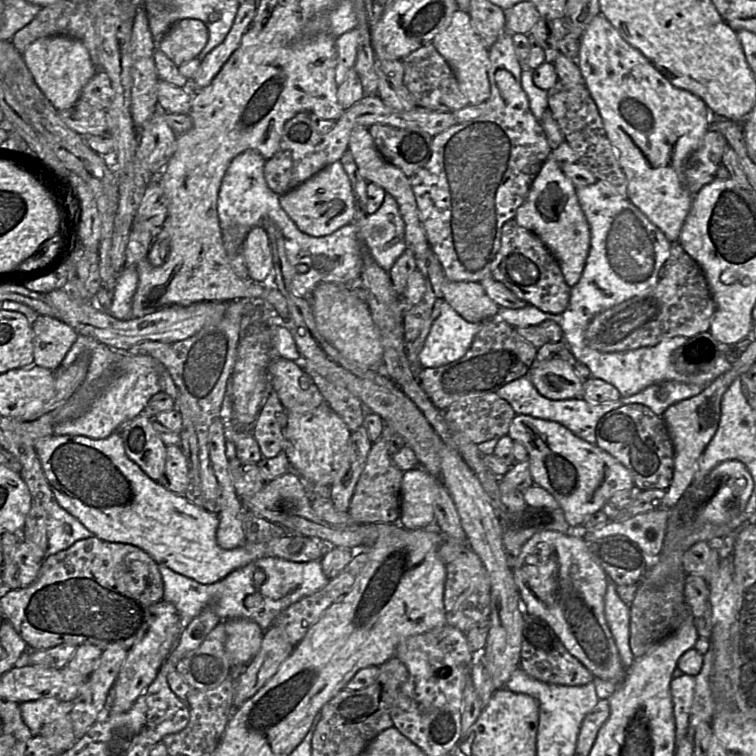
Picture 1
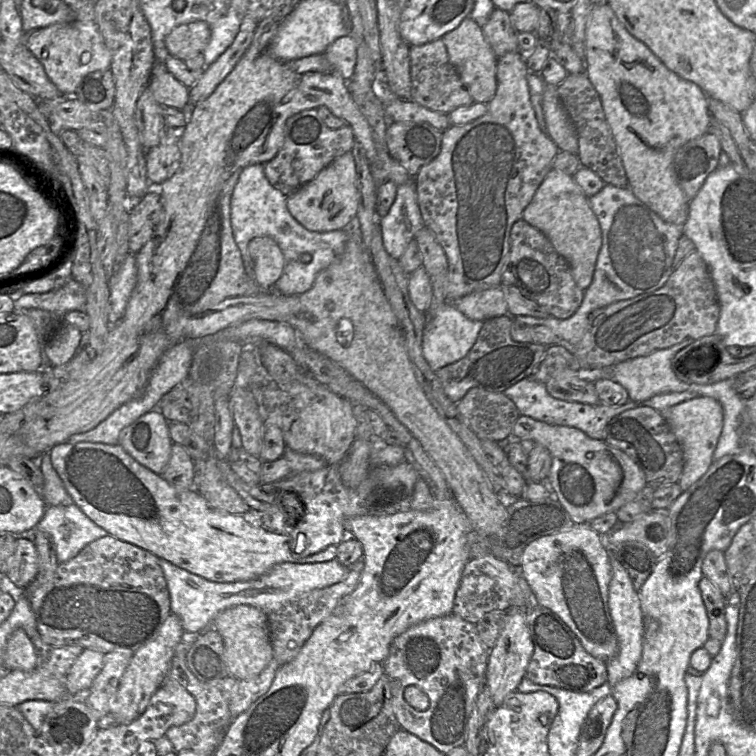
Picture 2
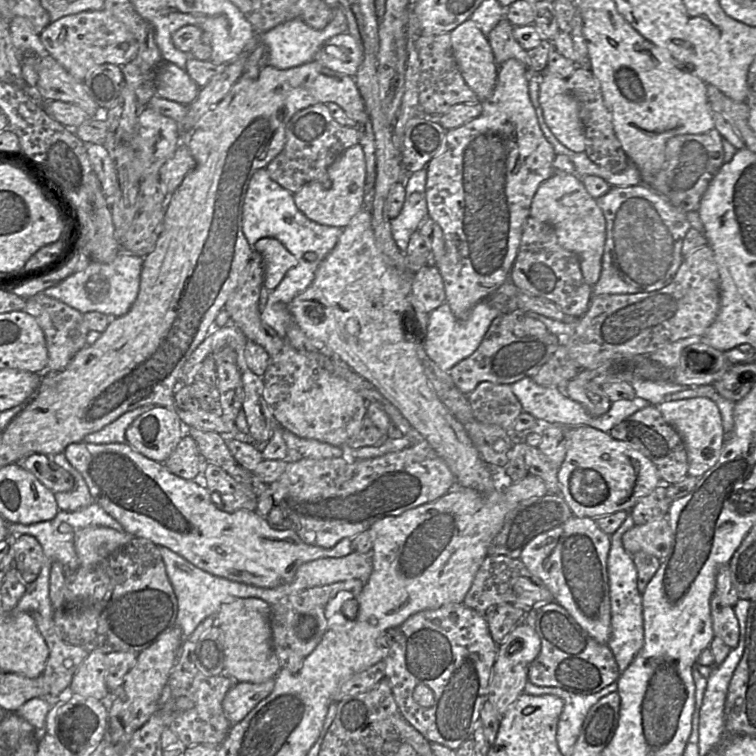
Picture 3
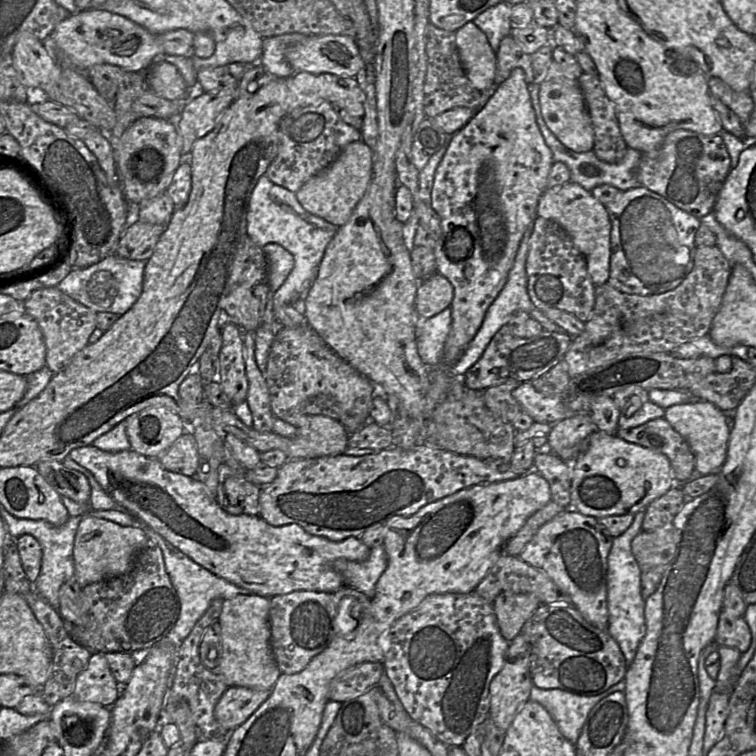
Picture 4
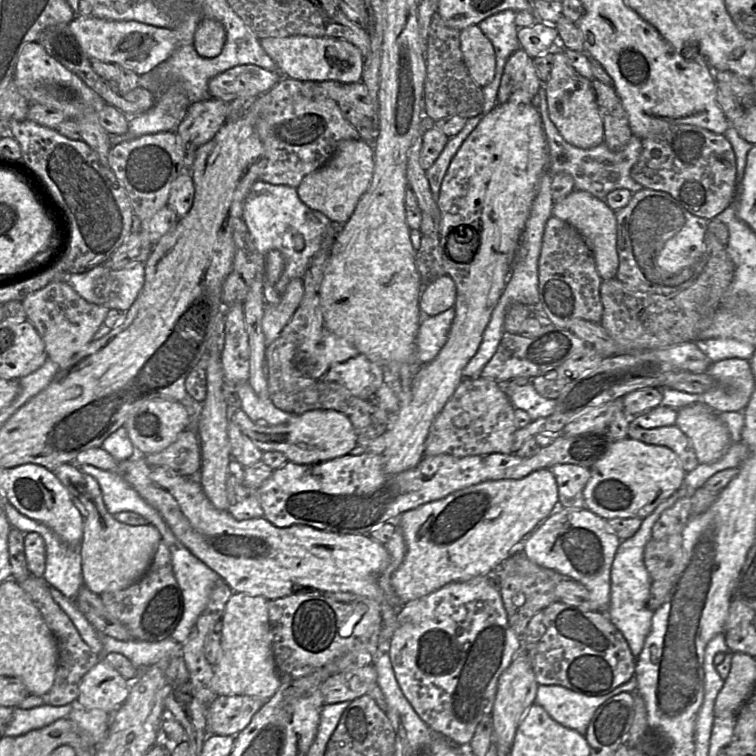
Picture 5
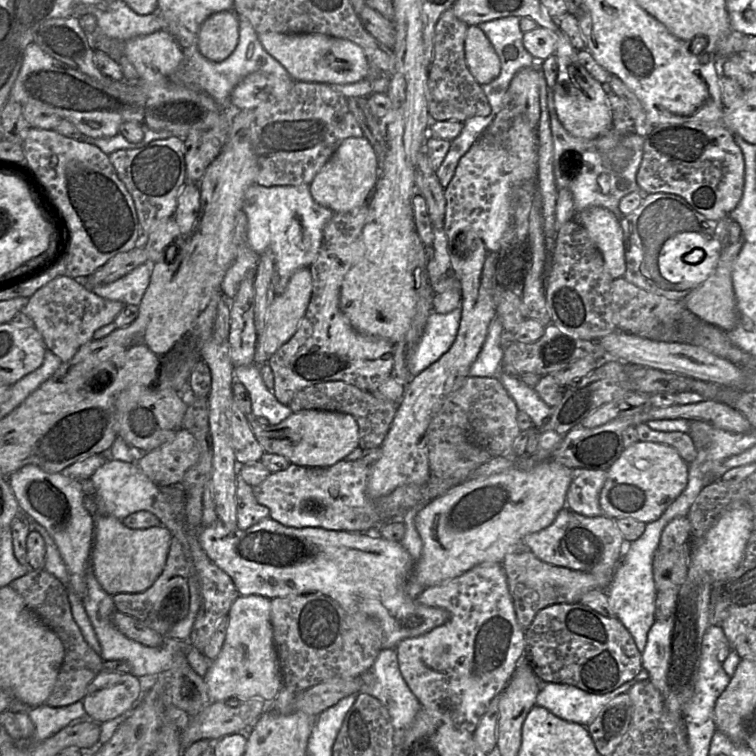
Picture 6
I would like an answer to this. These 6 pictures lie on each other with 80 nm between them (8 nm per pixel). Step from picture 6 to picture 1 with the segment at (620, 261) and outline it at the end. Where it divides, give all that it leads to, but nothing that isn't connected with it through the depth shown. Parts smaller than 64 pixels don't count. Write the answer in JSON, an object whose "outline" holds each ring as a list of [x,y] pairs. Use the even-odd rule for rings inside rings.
{"outline":[[[551,152],[514,217],[520,226],[536,234],[556,257],[565,282],[570,287],[581,278],[590,249],[590,227],[579,204],[576,190]]]}

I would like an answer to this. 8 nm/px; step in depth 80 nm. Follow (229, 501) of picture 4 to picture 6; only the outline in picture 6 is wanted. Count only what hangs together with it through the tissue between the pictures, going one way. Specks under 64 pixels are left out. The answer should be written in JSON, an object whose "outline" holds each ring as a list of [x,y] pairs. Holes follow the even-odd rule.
{"outline":[[[239,473],[236,478],[236,500],[239,529],[246,530],[259,521],[269,518],[269,509],[257,502],[253,487],[247,484]]]}

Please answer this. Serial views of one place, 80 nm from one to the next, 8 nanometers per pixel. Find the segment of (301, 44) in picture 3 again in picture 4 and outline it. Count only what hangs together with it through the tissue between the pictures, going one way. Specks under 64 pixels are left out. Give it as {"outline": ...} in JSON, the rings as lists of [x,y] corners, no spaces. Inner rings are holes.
{"outline":[[[290,33],[262,39],[261,65],[272,77],[286,78],[295,71],[285,58],[288,47],[301,42],[306,36],[300,33]]]}

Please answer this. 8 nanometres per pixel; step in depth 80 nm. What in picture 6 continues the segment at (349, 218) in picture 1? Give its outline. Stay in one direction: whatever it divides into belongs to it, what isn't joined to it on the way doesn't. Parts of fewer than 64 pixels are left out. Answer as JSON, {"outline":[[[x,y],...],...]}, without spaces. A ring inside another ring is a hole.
{"outline":[[[349,137],[341,142],[337,150],[309,183],[313,199],[334,213],[345,213],[367,203],[380,172],[379,157],[365,137]]]}

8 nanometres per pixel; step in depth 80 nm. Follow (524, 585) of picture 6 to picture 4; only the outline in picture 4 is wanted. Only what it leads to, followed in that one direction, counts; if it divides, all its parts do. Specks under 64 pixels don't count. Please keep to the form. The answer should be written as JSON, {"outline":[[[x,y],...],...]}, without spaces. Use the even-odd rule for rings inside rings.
{"outline":[[[502,592],[493,602],[493,609],[502,636],[511,641],[522,632],[523,625],[542,605],[533,594]]]}

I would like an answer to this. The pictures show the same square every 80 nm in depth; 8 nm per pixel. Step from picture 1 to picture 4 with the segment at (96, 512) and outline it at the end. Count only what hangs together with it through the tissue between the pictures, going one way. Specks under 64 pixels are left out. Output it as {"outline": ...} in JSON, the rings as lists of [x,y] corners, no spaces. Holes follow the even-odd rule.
{"outline":[[[93,445],[75,448],[69,456],[92,473],[101,488],[120,508],[132,514],[141,524],[151,528],[194,562],[213,574],[248,589],[251,594],[272,598],[294,591],[334,592],[345,586],[342,577],[332,568],[334,561],[345,559],[362,562],[371,549],[358,537],[330,541],[307,533],[296,524],[275,527],[259,515],[232,515],[223,510],[208,487],[195,477],[167,470],[157,458],[141,455],[133,449],[107,452]]]}

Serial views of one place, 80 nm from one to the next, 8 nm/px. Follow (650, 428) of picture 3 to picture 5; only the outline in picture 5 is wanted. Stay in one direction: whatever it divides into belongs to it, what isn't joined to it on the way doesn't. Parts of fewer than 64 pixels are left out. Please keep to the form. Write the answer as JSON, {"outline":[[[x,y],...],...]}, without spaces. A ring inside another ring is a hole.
{"outline":[[[630,425],[628,438],[646,444],[665,446],[673,450],[679,457],[686,473],[698,467],[699,461],[691,440],[676,425],[658,428],[643,428]]]}

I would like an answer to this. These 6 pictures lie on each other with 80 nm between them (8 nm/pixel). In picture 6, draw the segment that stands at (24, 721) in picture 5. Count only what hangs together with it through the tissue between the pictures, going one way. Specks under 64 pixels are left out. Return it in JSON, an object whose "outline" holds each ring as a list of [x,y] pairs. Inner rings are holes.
{"outline":[[[82,700],[63,707],[44,703],[31,708],[27,714],[35,725],[35,731],[31,739],[15,739],[18,744],[43,741],[69,724],[88,718]]]}

